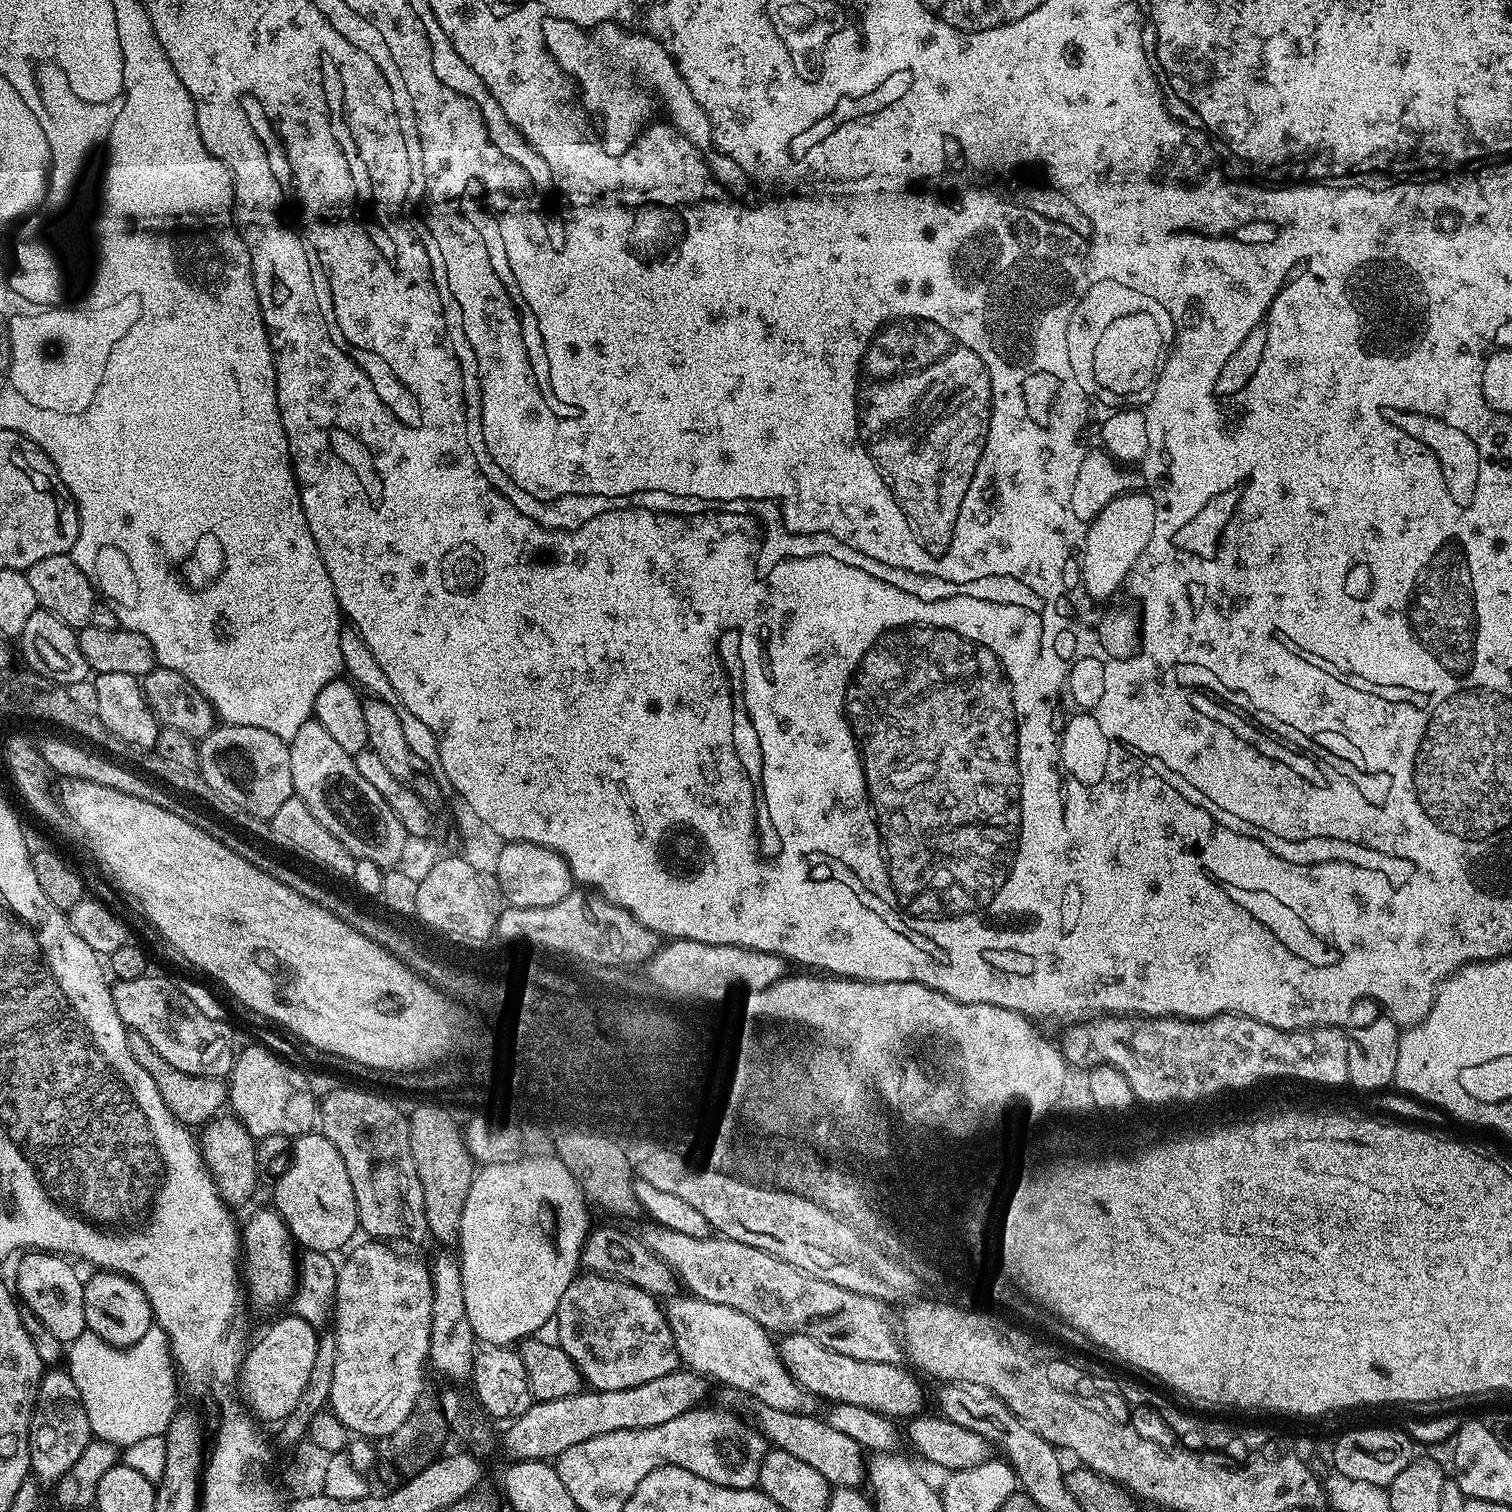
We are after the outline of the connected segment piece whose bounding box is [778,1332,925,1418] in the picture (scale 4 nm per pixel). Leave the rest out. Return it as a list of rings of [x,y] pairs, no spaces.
[[[793,1332],[779,1337],[778,1355],[784,1369],[794,1377],[797,1384],[802,1385],[807,1392],[812,1393],[821,1401],[866,1406],[866,1410],[874,1410],[889,1418],[899,1418],[898,1416],[911,1418],[921,1415],[925,1411],[923,1386],[900,1364],[858,1362],[858,1358],[846,1358],[846,1354],[838,1354],[834,1350],[830,1350],[826,1346],[822,1346],[822,1342],[814,1342],[814,1338],[806,1338],[806,1334],[794,1334]]]

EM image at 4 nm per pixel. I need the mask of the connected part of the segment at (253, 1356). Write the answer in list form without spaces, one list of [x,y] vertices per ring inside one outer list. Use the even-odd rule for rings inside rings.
[[[295,1314],[276,1320],[244,1354],[238,1369],[238,1389],[248,1406],[247,1411],[257,1421],[283,1422],[298,1406],[302,1390],[310,1382],[310,1370],[314,1367],[314,1354],[318,1354],[318,1330],[310,1322]]]

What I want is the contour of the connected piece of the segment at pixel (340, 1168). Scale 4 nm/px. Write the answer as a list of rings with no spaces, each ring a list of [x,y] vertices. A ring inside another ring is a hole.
[[[313,1130],[295,1137],[290,1159],[279,1176],[274,1207],[301,1249],[336,1254],[339,1248],[347,1249],[353,1243],[352,1235],[358,1232],[354,1186],[350,1186],[342,1154],[323,1134]]]

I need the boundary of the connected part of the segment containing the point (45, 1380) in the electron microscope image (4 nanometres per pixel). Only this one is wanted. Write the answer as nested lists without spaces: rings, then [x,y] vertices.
[[[49,1367],[40,1380],[28,1427],[31,1475],[41,1485],[56,1485],[66,1474],[66,1470],[70,1470],[70,1466],[78,1462],[82,1450],[86,1450],[86,1446],[93,1439],[82,1398],[78,1394],[78,1386],[74,1386],[74,1378],[70,1378],[70,1374],[63,1367]]]

